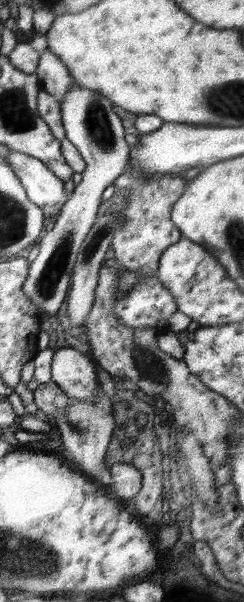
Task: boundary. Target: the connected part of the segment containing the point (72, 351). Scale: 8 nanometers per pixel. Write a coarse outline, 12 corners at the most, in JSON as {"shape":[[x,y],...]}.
{"shape":[[75,348],[53,354],[52,381],[66,396],[92,401],[95,363]]}

